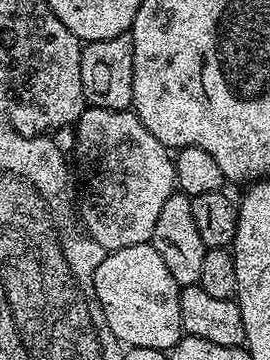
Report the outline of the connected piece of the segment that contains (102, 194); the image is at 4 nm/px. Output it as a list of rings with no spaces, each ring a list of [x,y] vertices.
[[[87,106],[86,112],[78,118],[75,126],[75,149],[72,159],[78,162],[78,175],[82,178],[82,219],[80,215],[80,223],[86,226],[85,234],[94,242],[99,243],[107,253],[116,249],[128,249],[128,245],[140,245],[153,240],[154,230],[156,229],[156,220],[160,218],[160,209],[164,209],[164,201],[168,201],[170,195],[175,194],[176,184],[174,181],[174,160],[171,152],[160,141],[156,141],[156,137],[152,137],[152,133],[148,133],[148,129],[144,129],[144,125],[138,120],[138,116],[133,110],[117,111],[116,109],[100,109],[99,107]]]

